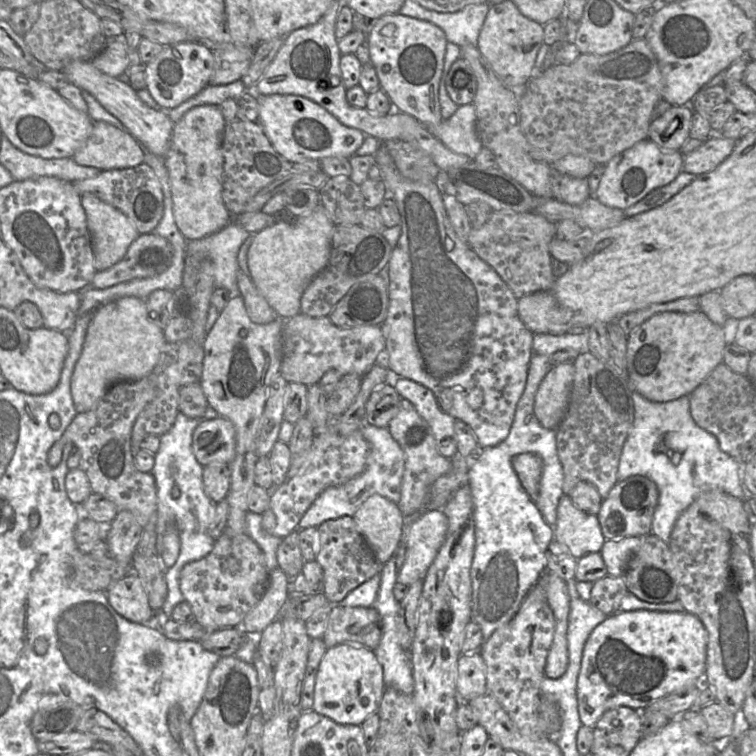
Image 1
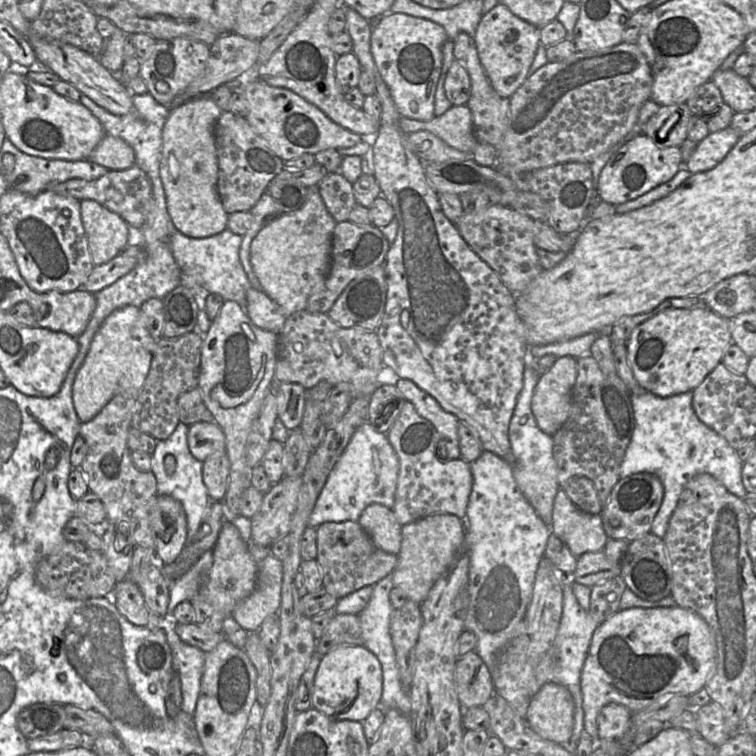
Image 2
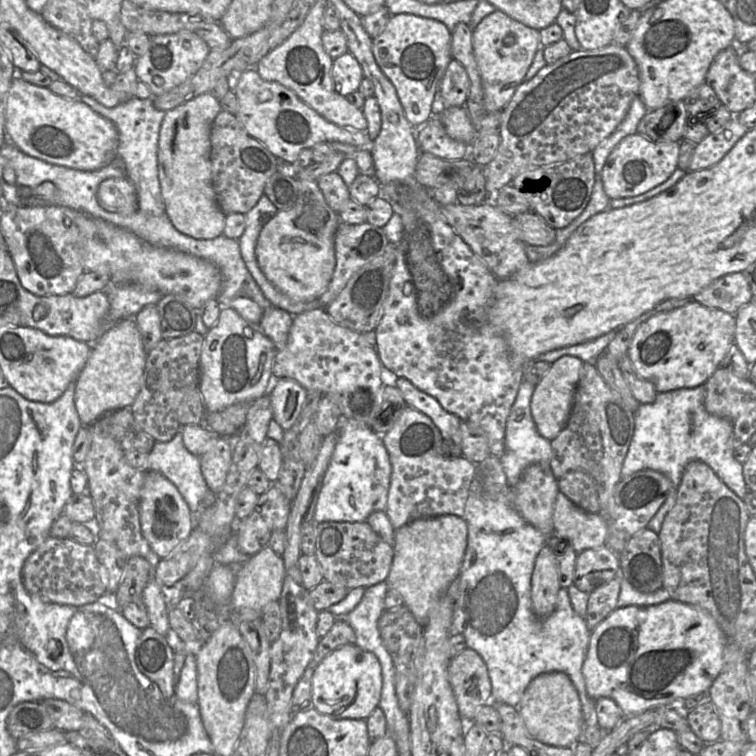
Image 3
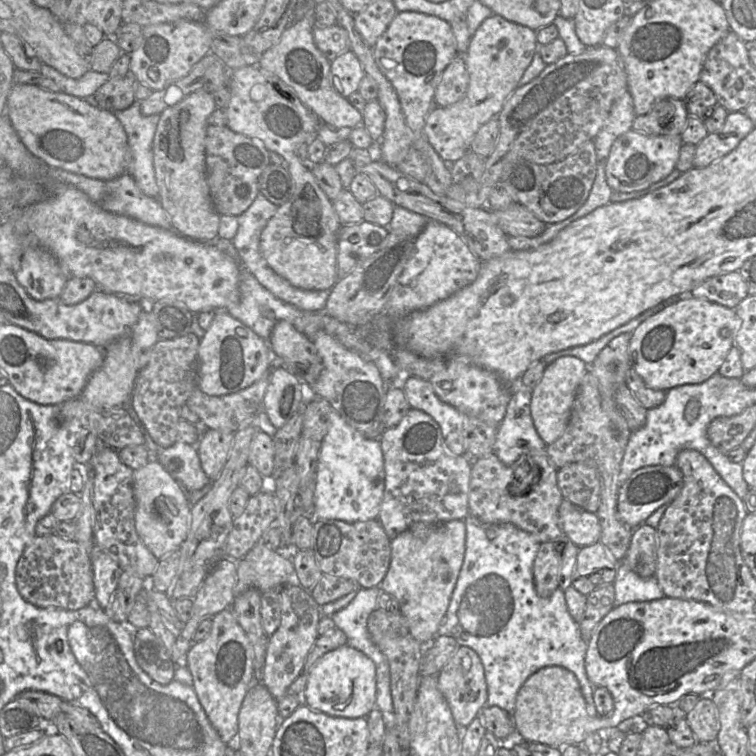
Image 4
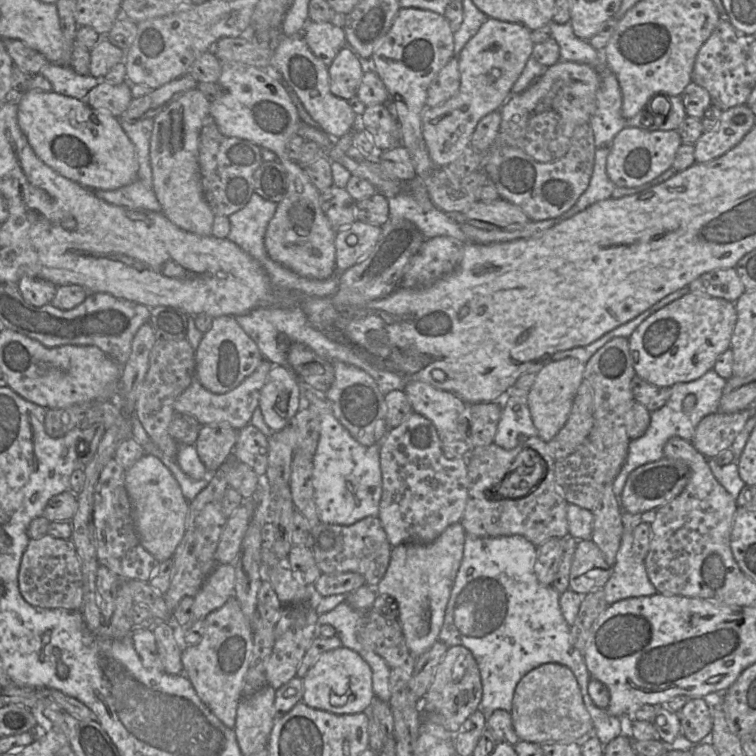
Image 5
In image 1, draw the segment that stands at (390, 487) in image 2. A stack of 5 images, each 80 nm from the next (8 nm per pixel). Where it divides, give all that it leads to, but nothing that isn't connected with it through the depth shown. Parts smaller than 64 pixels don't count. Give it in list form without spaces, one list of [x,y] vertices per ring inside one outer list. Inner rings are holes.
[[[365,423],[359,430],[369,445],[364,471],[344,484],[325,489],[307,510],[298,529],[318,528],[325,521],[342,516],[353,517],[358,508],[373,495],[381,495],[396,504],[400,501],[405,468],[405,456],[401,447],[393,439],[387,427],[379,428]]]

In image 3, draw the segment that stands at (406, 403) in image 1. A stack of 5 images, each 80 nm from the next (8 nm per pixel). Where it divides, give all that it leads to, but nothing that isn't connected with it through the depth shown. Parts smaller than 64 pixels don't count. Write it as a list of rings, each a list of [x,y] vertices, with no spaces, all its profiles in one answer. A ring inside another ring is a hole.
[[[406,406],[392,429],[381,436],[392,465],[385,512],[395,530],[420,518],[441,515],[464,517],[478,466],[462,455],[445,456],[441,432],[427,415]]]

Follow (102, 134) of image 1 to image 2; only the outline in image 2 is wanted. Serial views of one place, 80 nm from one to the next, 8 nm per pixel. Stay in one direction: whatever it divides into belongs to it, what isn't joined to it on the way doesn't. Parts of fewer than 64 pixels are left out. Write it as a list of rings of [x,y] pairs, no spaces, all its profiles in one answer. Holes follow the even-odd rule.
[[[106,134],[89,155],[90,162],[109,170],[126,170],[135,165],[135,152],[123,139]]]

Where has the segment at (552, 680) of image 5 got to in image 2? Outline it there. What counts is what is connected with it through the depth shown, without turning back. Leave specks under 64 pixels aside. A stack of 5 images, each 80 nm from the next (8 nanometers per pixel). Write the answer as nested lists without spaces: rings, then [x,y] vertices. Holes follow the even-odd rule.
[[[549,682],[532,696],[525,720],[540,737],[566,745],[573,732],[574,709],[568,688]]]

